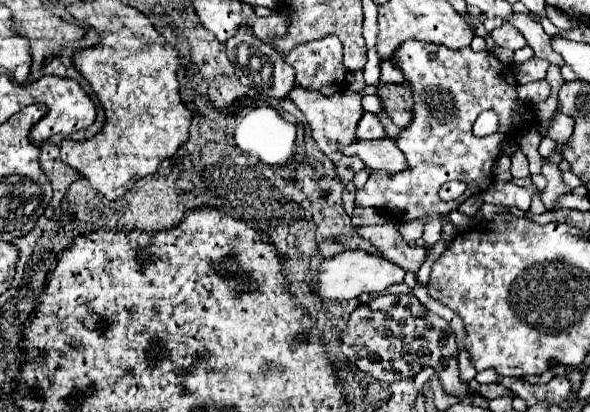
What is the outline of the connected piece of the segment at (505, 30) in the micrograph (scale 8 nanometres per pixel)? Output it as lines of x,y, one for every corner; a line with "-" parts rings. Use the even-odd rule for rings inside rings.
504,23
502,27
494,29
490,35
492,35
494,43
500,45
500,47
508,47
508,49
512,49
512,51
526,47
524,35
522,35
514,25
510,25
510,23

